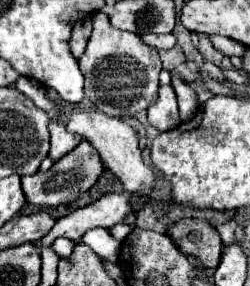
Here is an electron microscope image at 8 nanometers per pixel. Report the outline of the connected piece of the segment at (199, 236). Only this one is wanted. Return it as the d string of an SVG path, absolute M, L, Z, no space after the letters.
M180 219L168 227L168 237L176 247L196 259L204 269L216 269L224 251L218 231L206 219Z

